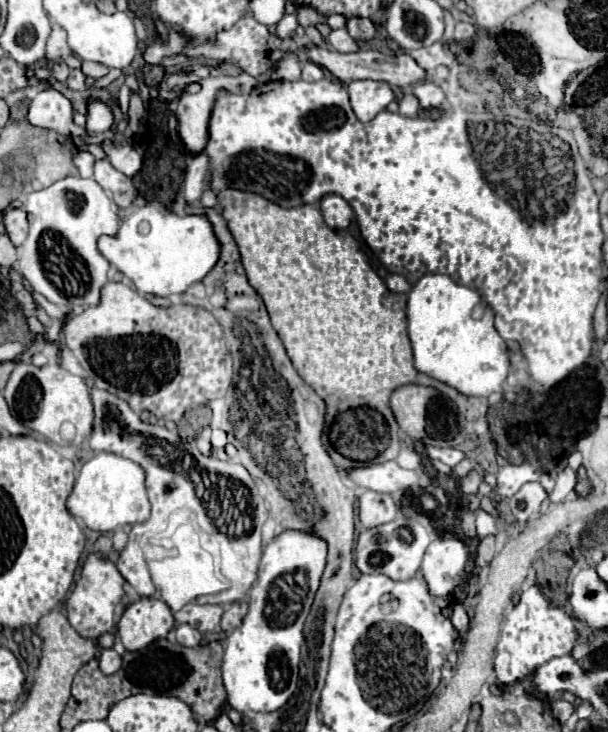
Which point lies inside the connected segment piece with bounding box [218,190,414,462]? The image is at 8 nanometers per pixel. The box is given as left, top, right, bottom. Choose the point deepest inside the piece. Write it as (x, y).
(345, 332)

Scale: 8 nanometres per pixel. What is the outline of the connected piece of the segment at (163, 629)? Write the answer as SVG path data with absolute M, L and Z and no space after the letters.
M140 598L124 610L118 622L118 636L126 650L138 652L164 638L174 628L174 622L170 608L162 600Z

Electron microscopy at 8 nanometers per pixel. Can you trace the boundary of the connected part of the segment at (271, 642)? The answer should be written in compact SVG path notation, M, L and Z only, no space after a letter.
M284 530L270 544L264 546L264 554L258 566L258 582L248 594L248 614L244 622L226 638L226 650L222 658L222 680L228 692L228 704L242 712L276 712L282 708L296 690L300 644L304 642L302 626L314 602L314 594L320 586L320 578L326 566L328 544L324 538L300 530Z

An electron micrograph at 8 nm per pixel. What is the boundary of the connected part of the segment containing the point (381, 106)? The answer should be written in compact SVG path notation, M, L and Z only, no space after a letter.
M354 80L348 84L348 94L352 110L362 122L370 122L394 100L392 88L386 82L376 80Z

